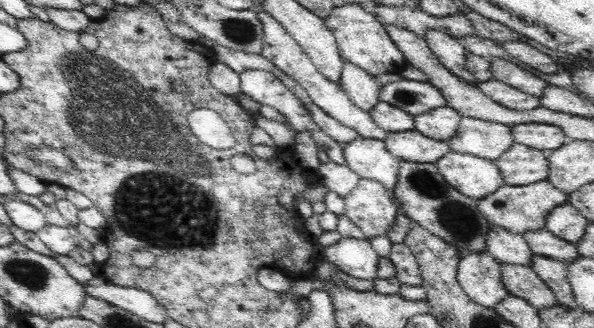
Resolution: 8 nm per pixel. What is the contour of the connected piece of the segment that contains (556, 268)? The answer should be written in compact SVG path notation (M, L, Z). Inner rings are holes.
M532 254L530 265L533 272L553 291L555 298L559 300L559 305L567 308L577 308L577 303L573 298L573 293L568 282L567 263L553 258Z

